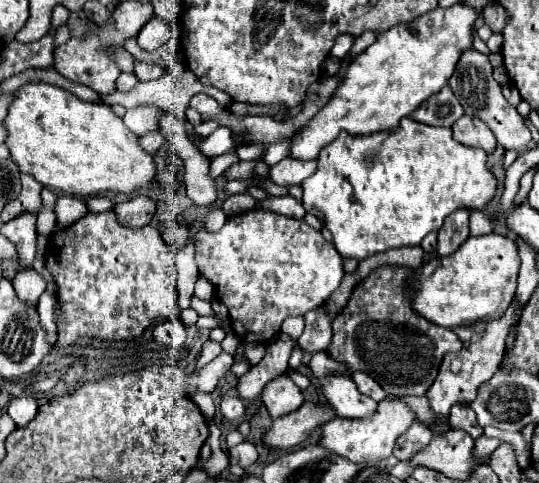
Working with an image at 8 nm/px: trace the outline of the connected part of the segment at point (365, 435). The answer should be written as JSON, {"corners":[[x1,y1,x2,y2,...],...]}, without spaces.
{"corners":[[394,397,394,399,384,399,380,401,378,413,370,419,344,419,336,417,322,425,322,437,320,445,328,449,330,453,336,453,340,457,346,457,352,463,364,463,364,461,374,461,380,463,388,457,392,457,394,441,404,433,404,429,410,427,410,423,416,419,416,415,408,409,408,405]]}

